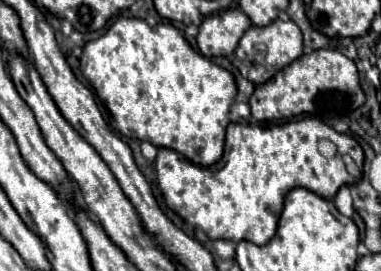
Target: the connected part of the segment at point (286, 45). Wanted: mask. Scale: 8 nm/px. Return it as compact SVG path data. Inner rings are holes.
M275 19L267 27L251 27L251 29L247 29L245 35L241 37L241 41L239 41L239 47L235 49L235 53L229 59L241 71L243 77L247 77L255 85L259 85L259 83L265 83L267 79L271 79L277 71L281 71L283 67L287 67L291 61L295 61L301 53L303 53L303 35L301 35L301 29L293 21ZM257 45L265 47L263 55L261 55L261 51L255 49Z

